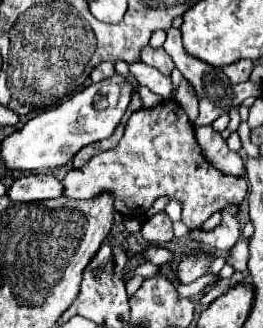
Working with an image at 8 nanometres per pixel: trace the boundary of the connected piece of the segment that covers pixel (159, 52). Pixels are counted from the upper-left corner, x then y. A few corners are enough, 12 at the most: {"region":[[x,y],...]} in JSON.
{"region":[[141,48],[141,60],[165,76],[175,68],[163,48]]}

